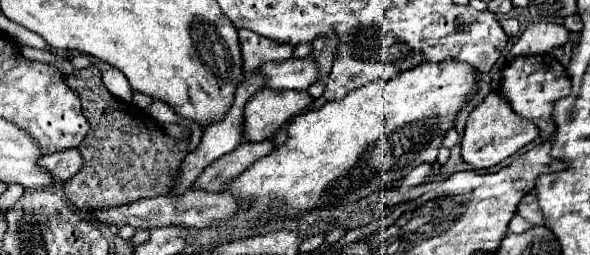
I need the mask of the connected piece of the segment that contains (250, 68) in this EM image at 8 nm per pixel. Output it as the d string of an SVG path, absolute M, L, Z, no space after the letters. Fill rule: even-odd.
M240 30L240 44L242 44L242 58L244 58L244 74L250 76L262 62L270 60L288 60L294 56L294 46L278 44L270 38L254 34L250 30Z

